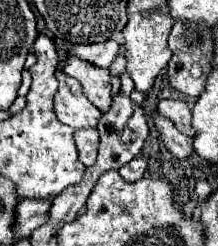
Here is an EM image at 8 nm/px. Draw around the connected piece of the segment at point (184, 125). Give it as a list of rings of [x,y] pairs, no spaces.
[[[163,99],[163,101],[159,101],[157,109],[159,109],[161,115],[169,117],[183,135],[187,135],[187,137],[193,135],[193,131],[191,131],[191,109],[189,109],[187,101],[183,101],[183,99]]]

